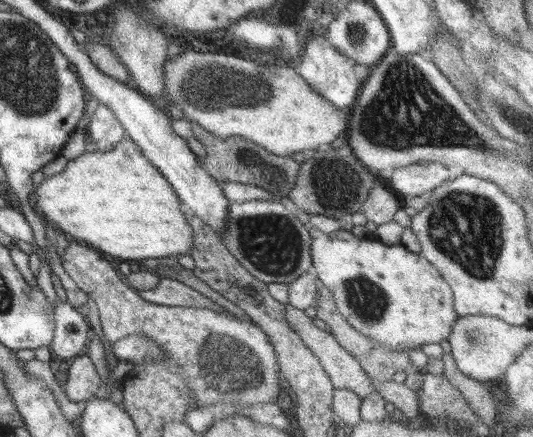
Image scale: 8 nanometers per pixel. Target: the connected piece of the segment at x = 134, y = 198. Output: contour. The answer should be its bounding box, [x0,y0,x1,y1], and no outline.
[31,141,192,260]

